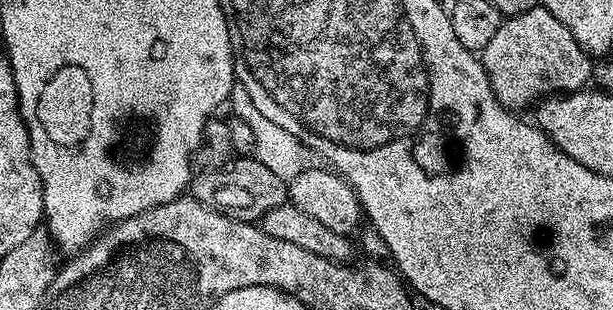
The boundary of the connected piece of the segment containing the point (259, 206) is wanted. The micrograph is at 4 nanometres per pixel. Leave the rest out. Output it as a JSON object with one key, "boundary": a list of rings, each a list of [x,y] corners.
{"boundary":[[[234,158],[224,168],[211,168],[201,173],[202,177],[191,179],[189,195],[210,208],[217,208],[233,220],[261,221],[276,206],[287,203],[288,184],[272,174],[263,162],[255,158]]]}

